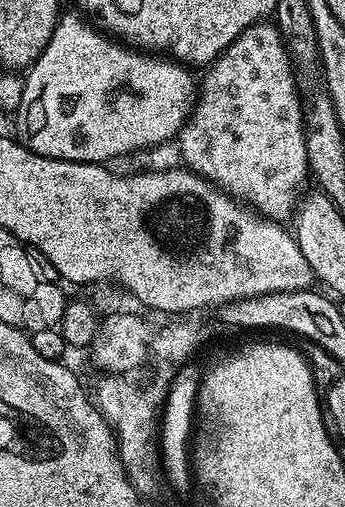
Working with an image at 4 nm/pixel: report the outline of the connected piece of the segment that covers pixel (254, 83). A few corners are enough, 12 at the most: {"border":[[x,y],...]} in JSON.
{"border":[[272,22],[208,64],[181,159],[267,219],[310,178]]}

